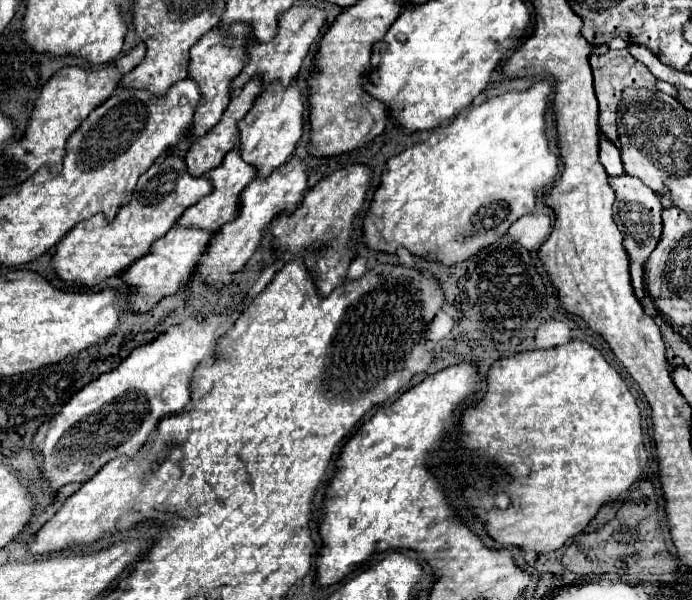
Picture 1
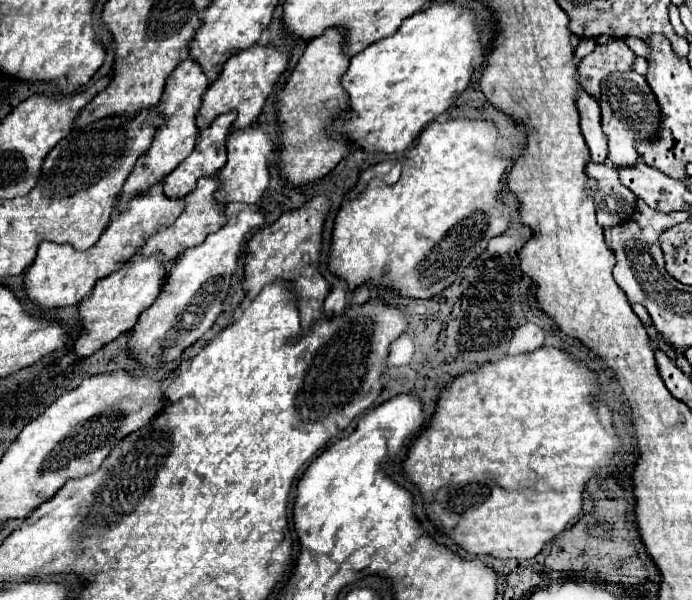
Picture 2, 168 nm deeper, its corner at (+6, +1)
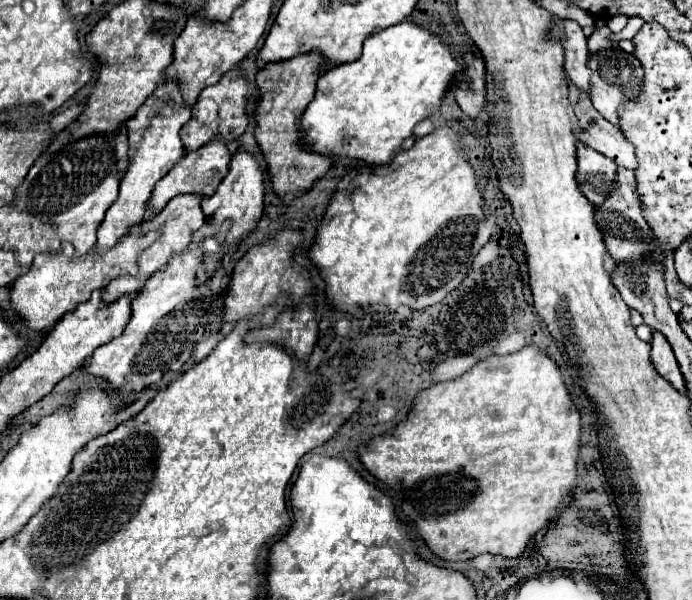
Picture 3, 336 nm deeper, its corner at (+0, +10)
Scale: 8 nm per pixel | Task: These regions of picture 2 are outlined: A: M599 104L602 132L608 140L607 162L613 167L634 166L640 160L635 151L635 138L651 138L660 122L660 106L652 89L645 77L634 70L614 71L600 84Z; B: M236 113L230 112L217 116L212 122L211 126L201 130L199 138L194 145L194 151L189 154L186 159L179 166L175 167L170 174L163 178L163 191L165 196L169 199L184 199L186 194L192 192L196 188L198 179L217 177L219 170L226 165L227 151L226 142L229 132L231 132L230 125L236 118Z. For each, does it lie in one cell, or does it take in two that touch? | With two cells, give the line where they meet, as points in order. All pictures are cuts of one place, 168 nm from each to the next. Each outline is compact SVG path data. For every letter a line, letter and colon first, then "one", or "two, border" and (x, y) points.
A: one
B: one

